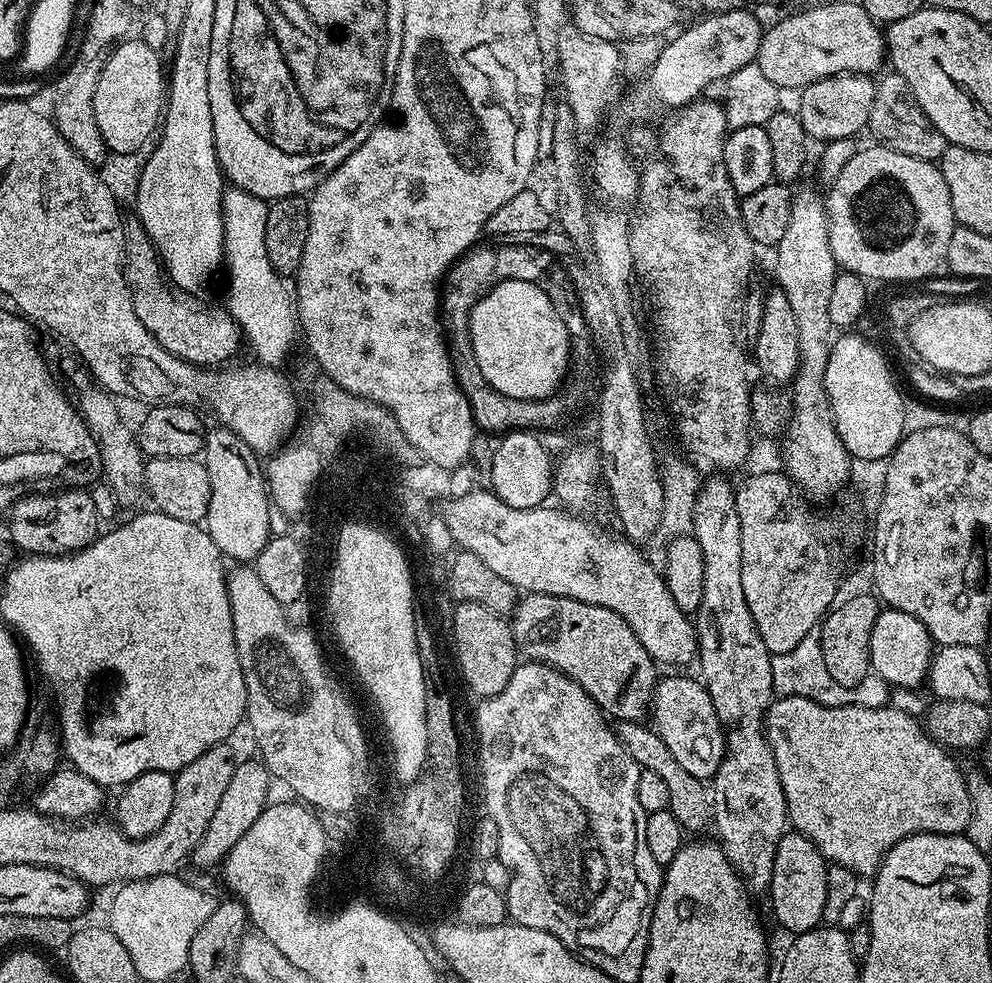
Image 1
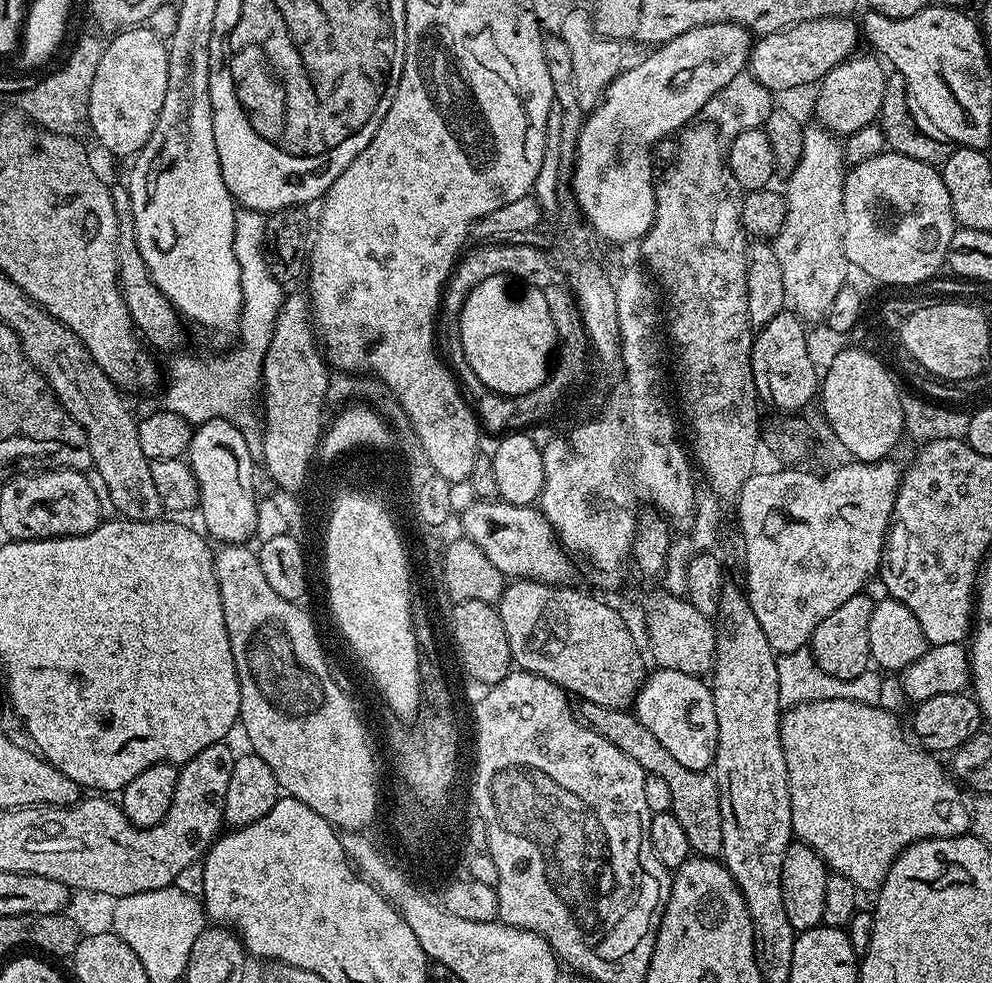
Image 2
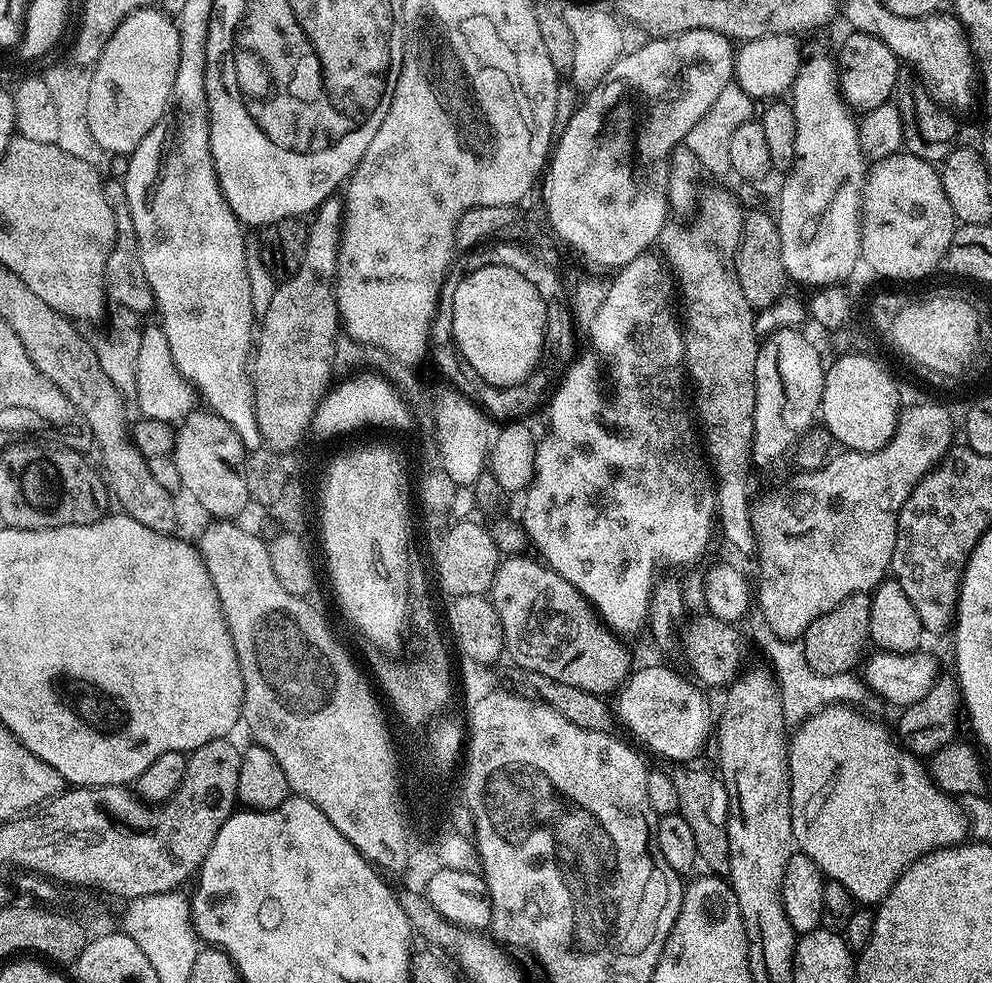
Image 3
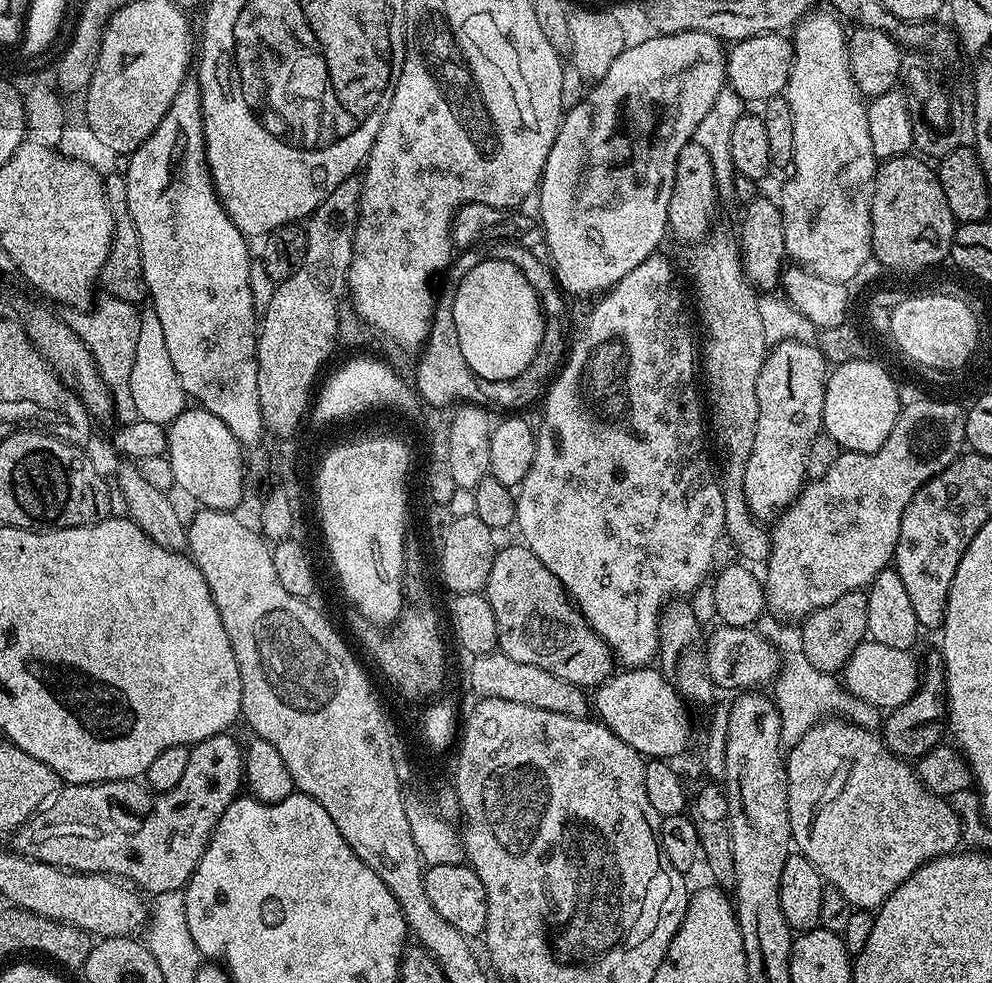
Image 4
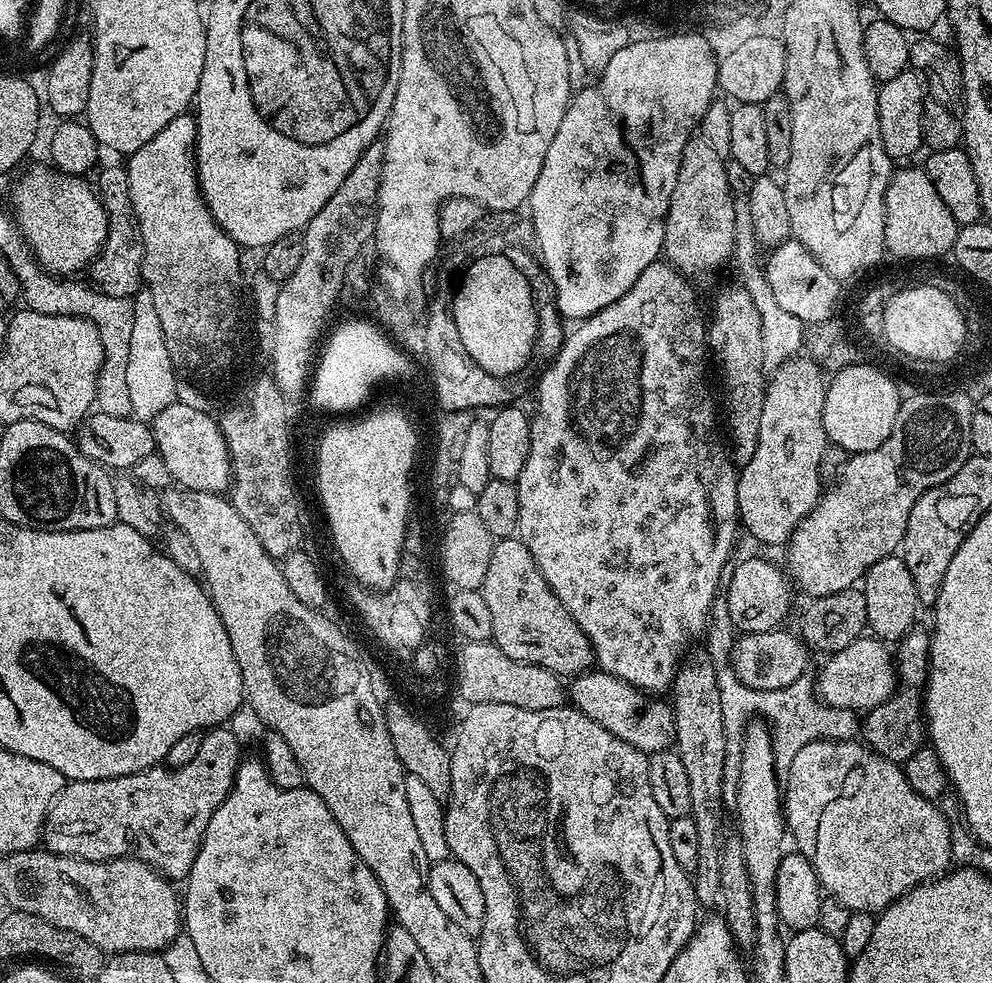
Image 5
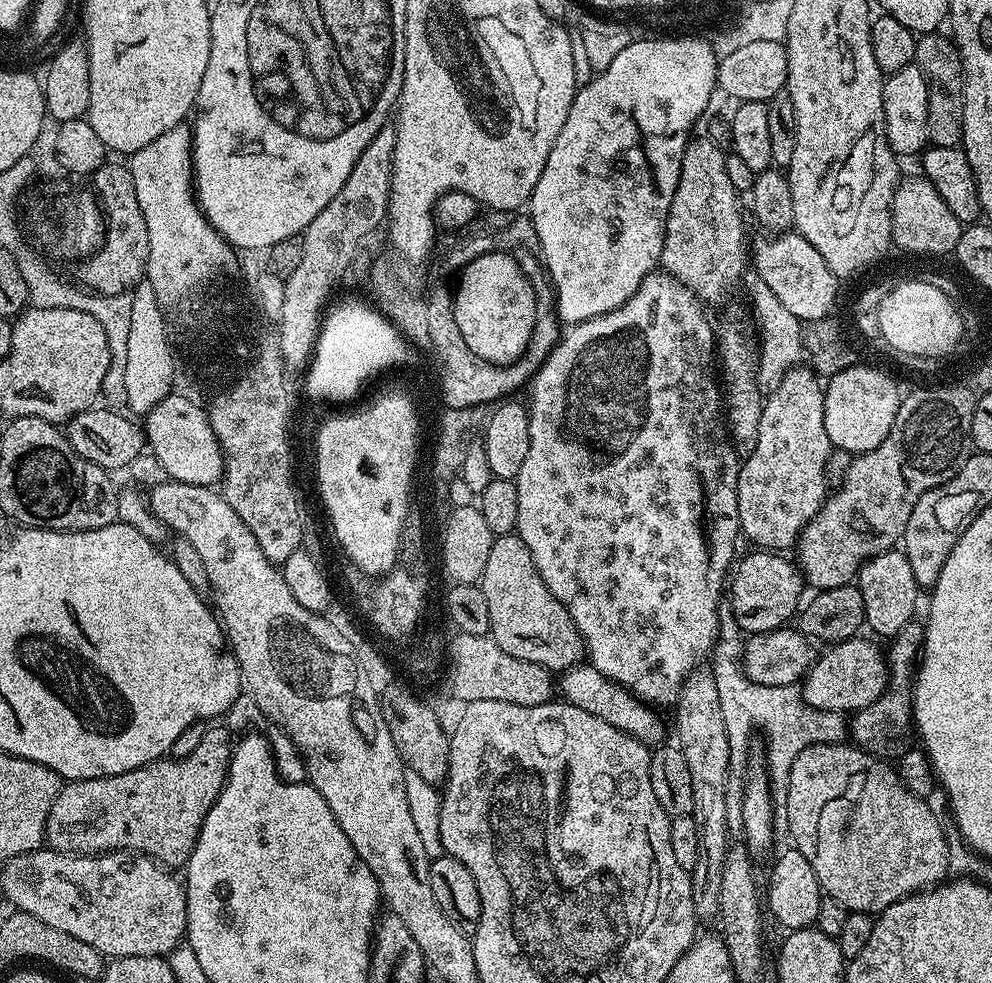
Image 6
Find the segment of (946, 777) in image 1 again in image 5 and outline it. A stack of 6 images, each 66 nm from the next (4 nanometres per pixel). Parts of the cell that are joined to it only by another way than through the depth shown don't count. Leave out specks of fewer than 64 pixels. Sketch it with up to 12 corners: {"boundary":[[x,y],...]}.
{"boundary":[[852,738],[794,754],[795,851],[851,912],[949,871],[950,826]]}

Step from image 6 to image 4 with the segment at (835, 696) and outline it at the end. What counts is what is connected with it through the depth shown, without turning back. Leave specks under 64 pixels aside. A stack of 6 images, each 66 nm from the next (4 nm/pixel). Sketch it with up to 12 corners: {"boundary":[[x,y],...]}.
{"boundary":[[865,639],[843,687],[891,710],[922,683],[911,651]]}

